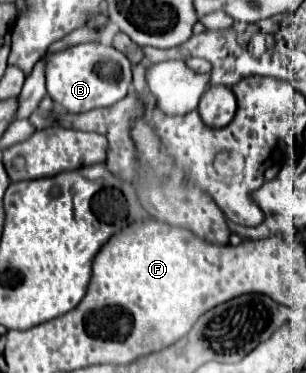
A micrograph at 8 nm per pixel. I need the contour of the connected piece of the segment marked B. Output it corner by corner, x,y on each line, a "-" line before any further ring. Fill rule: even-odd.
80,43
46,59
46,89
58,107
66,113
86,113
98,107
110,107
128,95
132,83
130,61
124,53
106,43

